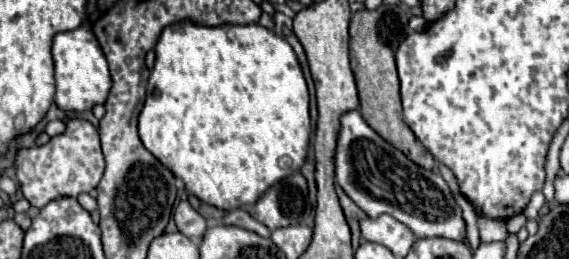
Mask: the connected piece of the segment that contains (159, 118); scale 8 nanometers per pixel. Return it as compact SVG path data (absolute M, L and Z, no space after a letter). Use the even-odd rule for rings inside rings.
M183 22L177 26L167 26L155 46L157 60L153 66L153 72L149 76L147 84L147 98L145 106L138 118L138 133L141 136L143 146L165 166L169 168L177 178L185 182L185 188L195 194L201 202L217 206L225 212L231 212L241 206L255 204L273 184L279 180L295 174L307 156L309 148L309 134L311 134L311 120L309 120L309 90L307 82L303 78L301 66L297 62L297 56L293 48L279 36L275 36L271 30L259 26L259 24L247 24L247 26L219 26L219 28L207 28L207 26L195 26L193 22Z

